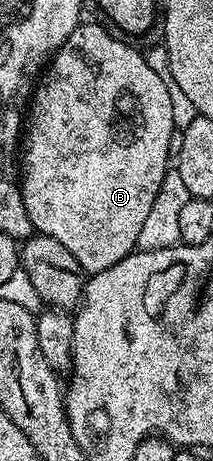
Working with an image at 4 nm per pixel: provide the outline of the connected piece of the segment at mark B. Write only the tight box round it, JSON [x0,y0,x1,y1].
[18,22,178,274]

